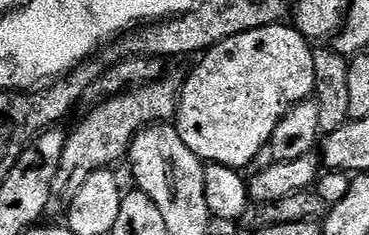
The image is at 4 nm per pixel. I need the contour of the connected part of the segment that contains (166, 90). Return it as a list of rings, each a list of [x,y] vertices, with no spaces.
[[[163,76],[148,85],[137,86],[127,92],[119,93],[106,101],[95,104],[94,109],[82,125],[69,130],[64,151],[60,155],[60,167],[56,171],[56,179],[52,179],[50,192],[51,214],[61,214],[69,210],[72,199],[76,199],[76,191],[97,169],[110,169],[118,160],[125,158],[130,151],[130,145],[135,135],[150,125],[170,123],[178,116],[178,94],[182,91],[183,78]]]

